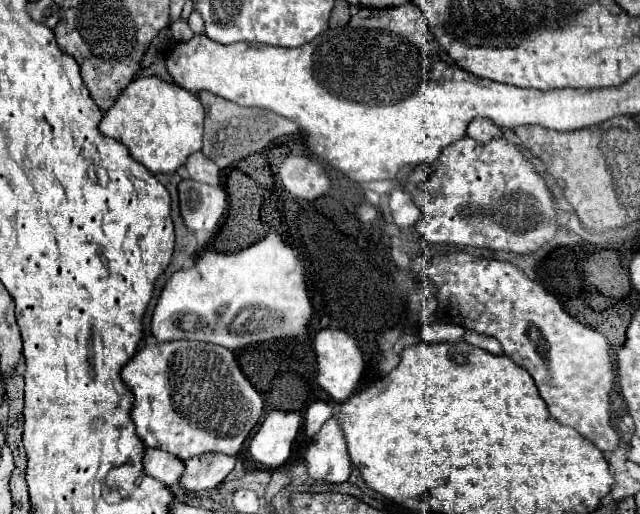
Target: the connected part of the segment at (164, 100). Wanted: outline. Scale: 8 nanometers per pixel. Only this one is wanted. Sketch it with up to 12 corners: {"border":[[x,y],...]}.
{"border":[[132,81],[100,133],[152,173],[202,149],[204,107],[160,81]]}

